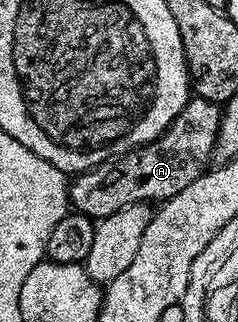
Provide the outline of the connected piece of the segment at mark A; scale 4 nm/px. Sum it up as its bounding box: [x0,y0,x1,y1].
[66,96,221,219]

